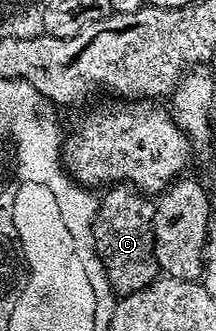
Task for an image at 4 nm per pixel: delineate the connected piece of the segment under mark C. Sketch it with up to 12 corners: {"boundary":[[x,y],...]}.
{"boundary":[[131,184],[99,197],[94,246],[113,293],[157,279],[155,203]]}

